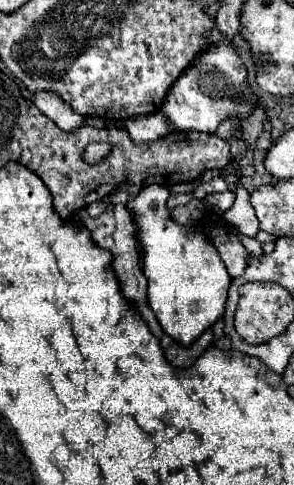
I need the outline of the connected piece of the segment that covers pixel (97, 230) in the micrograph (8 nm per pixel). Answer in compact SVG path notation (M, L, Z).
M121 187L119 191L115 191L115 193L111 195L111 207L107 207L99 217L92 218L87 213L85 207L80 209L77 214L82 219L85 227L89 229L91 241L93 241L95 245L99 245L101 249L107 249L107 251L113 253L113 271L115 271L115 277L117 277L119 287L121 287L121 291L123 291L123 297L127 297L127 301L131 301L131 305L133 305L135 311L143 317L143 321L147 323L147 327L151 329L151 333L161 339L161 337L163 337L163 329L161 329L161 325L157 323L157 319L155 319L155 315L153 315L153 311L151 311L151 307L149 307L149 303L147 303L147 279L145 279L145 275L143 275L143 271L141 271L139 253L137 253L137 237L135 237L137 227L135 227L129 211L127 211L127 207L125 207L127 201L129 201L127 189Z

